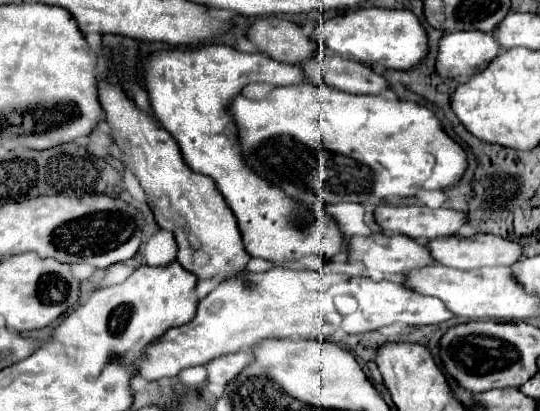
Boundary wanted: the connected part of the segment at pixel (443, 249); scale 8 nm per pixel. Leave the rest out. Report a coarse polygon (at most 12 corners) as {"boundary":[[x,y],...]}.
{"boundary":[[494,234],[424,242],[442,266],[472,270],[522,260],[516,242]]}

